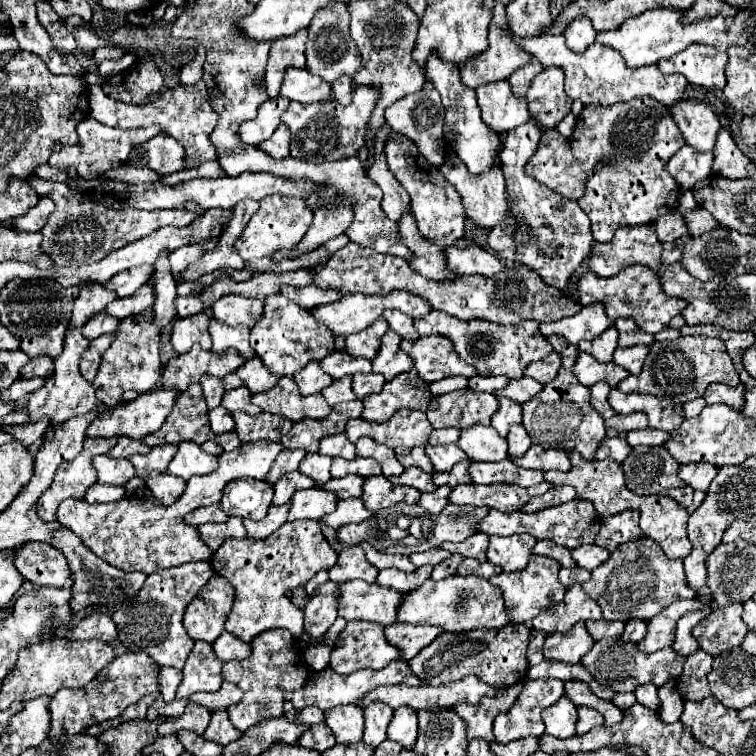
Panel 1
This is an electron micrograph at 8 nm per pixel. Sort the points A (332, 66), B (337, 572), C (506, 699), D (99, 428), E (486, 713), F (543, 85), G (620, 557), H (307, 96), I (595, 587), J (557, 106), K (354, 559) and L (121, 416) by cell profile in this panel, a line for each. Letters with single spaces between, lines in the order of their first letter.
A
B K
C E
D L
F J
G I
H

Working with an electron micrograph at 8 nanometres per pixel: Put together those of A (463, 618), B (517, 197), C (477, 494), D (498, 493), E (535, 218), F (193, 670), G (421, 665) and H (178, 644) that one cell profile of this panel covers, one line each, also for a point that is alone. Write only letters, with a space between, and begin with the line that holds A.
A
B E
C D
F
G
H

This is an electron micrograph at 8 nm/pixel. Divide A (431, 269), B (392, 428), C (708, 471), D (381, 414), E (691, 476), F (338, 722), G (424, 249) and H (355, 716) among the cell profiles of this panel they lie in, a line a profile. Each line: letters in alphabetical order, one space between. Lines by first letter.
A G
B
C E
D
F H

